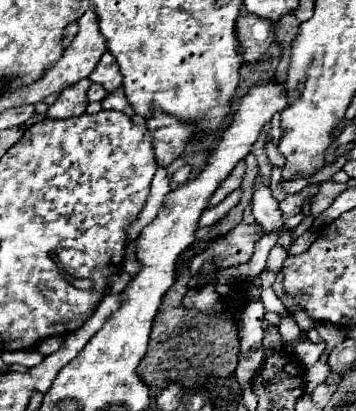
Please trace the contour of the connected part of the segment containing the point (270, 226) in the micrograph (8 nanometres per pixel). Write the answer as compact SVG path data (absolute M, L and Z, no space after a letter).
M260 179L254 185L252 213L254 213L254 219L262 227L264 233L284 231L284 219L282 219L282 211L278 207L278 201L270 195L270 189L260 183Z

